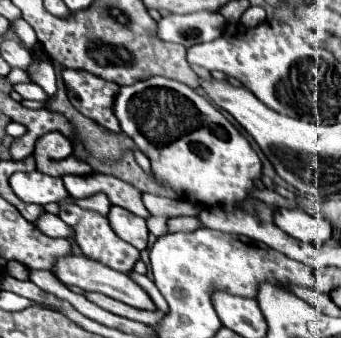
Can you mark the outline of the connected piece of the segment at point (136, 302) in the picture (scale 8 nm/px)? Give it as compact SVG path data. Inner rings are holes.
M69 255L69 257L59 257L55 263L53 263L53 269L51 269L59 281L67 287L79 287L83 291L99 291L111 299L117 299L125 305L131 305L135 309L145 309L145 311L153 311L157 309L155 303L151 301L151 297L147 295L145 289L141 289L129 275L125 273L119 273L119 271L113 271L109 269L107 265L101 265L89 257L83 257L83 255Z

